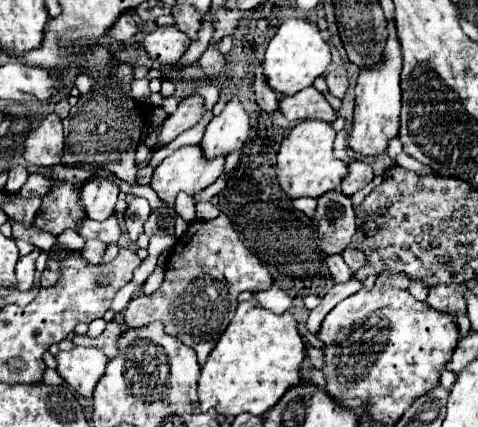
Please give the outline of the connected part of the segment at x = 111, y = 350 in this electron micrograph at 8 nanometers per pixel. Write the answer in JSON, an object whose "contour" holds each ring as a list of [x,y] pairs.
{"contour":[[[110,321],[100,337],[90,339],[90,337],[86,337],[86,335],[80,335],[80,337],[74,337],[72,341],[74,341],[76,345],[82,345],[82,347],[96,347],[96,349],[104,351],[110,359],[114,359],[114,357],[116,357],[118,335],[122,335],[122,327],[120,327],[116,321]]]}

